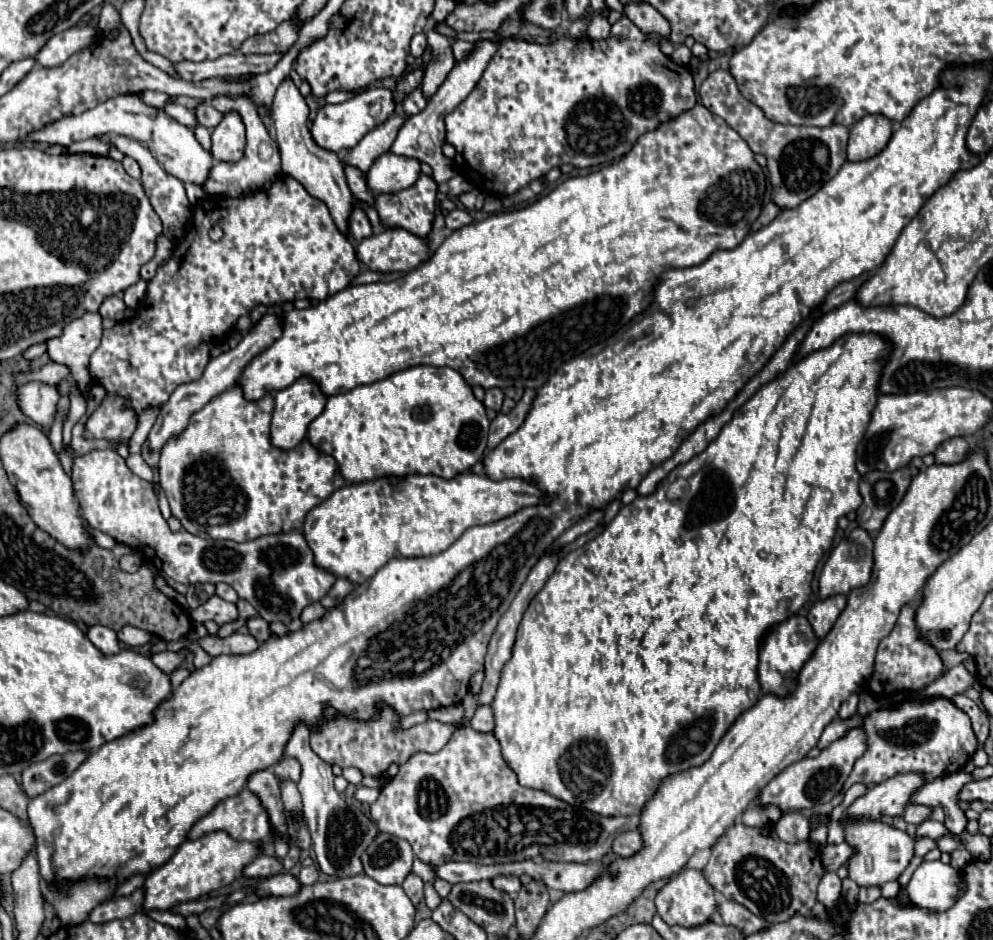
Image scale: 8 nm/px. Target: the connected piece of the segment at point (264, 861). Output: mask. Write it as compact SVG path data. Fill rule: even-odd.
M258 855L252 863L248 863L242 871L248 879L266 879L272 875L278 875L282 871L282 861L270 855Z

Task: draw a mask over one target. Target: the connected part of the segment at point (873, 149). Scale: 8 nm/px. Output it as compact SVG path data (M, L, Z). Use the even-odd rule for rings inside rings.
M866 115L852 129L846 149L848 161L866 161L888 145L892 137L892 121L884 115Z

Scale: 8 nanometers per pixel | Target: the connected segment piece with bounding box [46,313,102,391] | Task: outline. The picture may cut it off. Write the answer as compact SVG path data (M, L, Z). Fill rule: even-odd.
M84 313L76 321L70 321L60 337L48 339L48 355L56 363L66 363L82 391L92 387L88 377L90 355L100 345L102 317L100 313Z

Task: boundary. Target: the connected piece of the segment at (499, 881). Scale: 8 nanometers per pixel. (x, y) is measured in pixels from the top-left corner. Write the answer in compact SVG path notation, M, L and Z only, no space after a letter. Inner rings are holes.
M500 875L500 877L492 879L492 887L500 889L500 891L506 891L506 893L518 893L522 883L516 875Z

